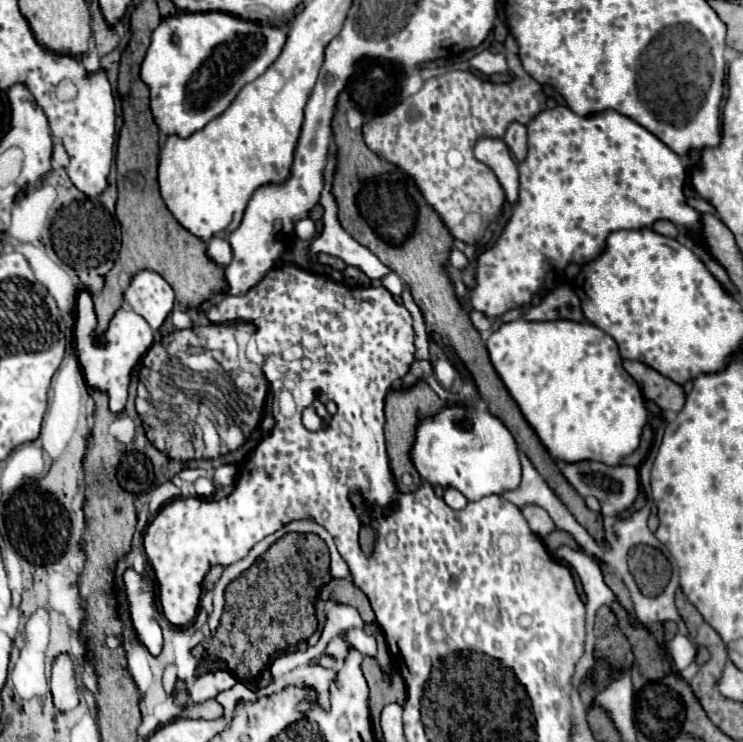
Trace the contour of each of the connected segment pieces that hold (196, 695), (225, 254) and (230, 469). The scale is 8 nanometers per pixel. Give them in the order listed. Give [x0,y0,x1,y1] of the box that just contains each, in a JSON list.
[[192,672,236,702],[208,236,232,266],[212,464,238,486]]

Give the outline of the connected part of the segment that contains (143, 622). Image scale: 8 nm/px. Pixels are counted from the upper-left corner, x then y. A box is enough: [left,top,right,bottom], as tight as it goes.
[124,570,162,654]

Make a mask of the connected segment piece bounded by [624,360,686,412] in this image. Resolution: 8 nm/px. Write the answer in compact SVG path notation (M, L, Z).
M624 360L624 368L636 378L636 382L640 384L640 388L648 400L654 400L664 410L666 408L670 408L674 412L682 410L682 406L686 402L686 394L680 384L662 376L660 372L652 370L650 366L646 366L642 362Z

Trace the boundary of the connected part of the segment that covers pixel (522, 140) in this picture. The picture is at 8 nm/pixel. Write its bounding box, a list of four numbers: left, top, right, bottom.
[502,122,526,162]

